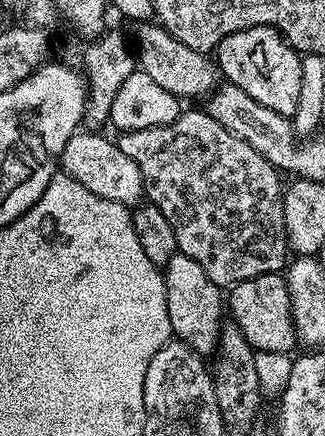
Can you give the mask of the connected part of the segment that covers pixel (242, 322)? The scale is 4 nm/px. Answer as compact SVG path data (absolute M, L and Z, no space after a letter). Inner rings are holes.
M281 273L265 274L264 276L256 276L252 280L237 282L228 294L228 314L229 317L230 314L234 317L231 318L233 325L238 326L240 332L244 332L248 344L253 346L255 351L287 353L290 350L289 346L295 345L296 335L294 321L290 315L290 297L288 296L285 277Z

